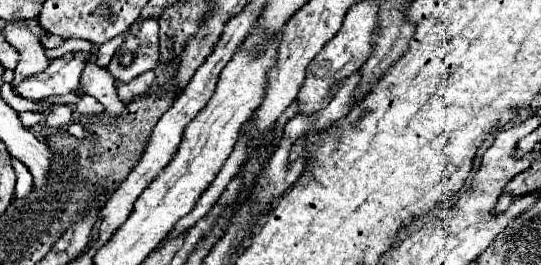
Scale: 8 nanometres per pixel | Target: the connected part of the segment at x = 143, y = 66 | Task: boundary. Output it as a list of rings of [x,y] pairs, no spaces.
[[[150,19],[150,21],[144,21],[142,27],[138,29],[138,33],[130,33],[126,37],[126,41],[122,43],[120,49],[116,49],[112,61],[108,63],[106,71],[120,83],[130,83],[136,75],[144,73],[144,71],[150,71],[150,69],[156,69],[158,65],[158,21],[156,19]]]

